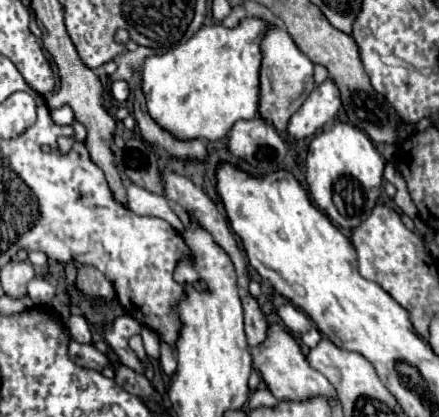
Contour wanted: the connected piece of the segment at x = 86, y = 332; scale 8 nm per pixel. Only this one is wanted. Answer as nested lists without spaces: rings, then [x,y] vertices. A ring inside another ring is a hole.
[[[71,314],[69,318],[69,334],[81,342],[81,344],[89,344],[91,342],[91,330],[89,330],[89,324],[83,316],[79,314]]]

